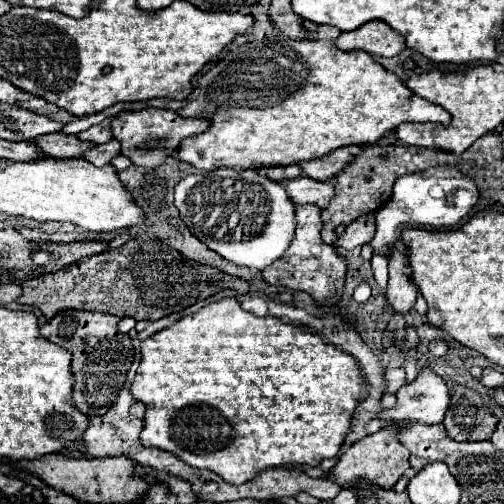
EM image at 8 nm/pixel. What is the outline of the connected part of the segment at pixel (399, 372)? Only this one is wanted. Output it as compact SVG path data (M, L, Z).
M390 368L388 372L386 372L386 380L388 380L388 388L386 388L386 392L396 392L400 386L404 386L404 382L406 382L406 372L404 372L404 368Z

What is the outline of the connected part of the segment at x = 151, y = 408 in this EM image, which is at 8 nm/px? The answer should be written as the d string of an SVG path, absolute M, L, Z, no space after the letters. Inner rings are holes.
M224 298L218 302L212 302L198 310L196 314L184 316L174 326L164 328L156 332L154 336L146 338L142 342L142 362L136 372L136 378L130 388L132 396L146 404L146 416L144 416L144 430L140 434L140 440L144 446L156 446L160 450L172 452L180 460L184 460L192 468L206 468L216 472L224 482L228 484L246 484L250 482L258 472L274 466L296 466L296 464L310 464L318 466L324 458L338 456L348 432L350 422L356 406L368 396L368 382L364 378L364 372L356 358L328 342L322 340L320 334L302 330L302 326L294 326L290 322L284 322L274 316L254 316L246 310L242 310L240 302L236 298Z

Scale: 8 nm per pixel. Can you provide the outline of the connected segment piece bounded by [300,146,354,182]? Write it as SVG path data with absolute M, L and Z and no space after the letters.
M338 148L322 158L316 160L308 160L308 162L300 162L300 168L306 176L314 178L314 180L322 180L322 182L332 182L340 170L344 170L348 166L348 162L352 162L354 156L348 152L348 148Z

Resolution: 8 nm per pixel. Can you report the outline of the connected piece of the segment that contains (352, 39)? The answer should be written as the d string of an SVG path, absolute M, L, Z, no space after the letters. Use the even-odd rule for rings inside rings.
M370 20L352 32L342 32L336 46L344 52L364 50L374 56L396 56L406 48L404 36L380 20Z

